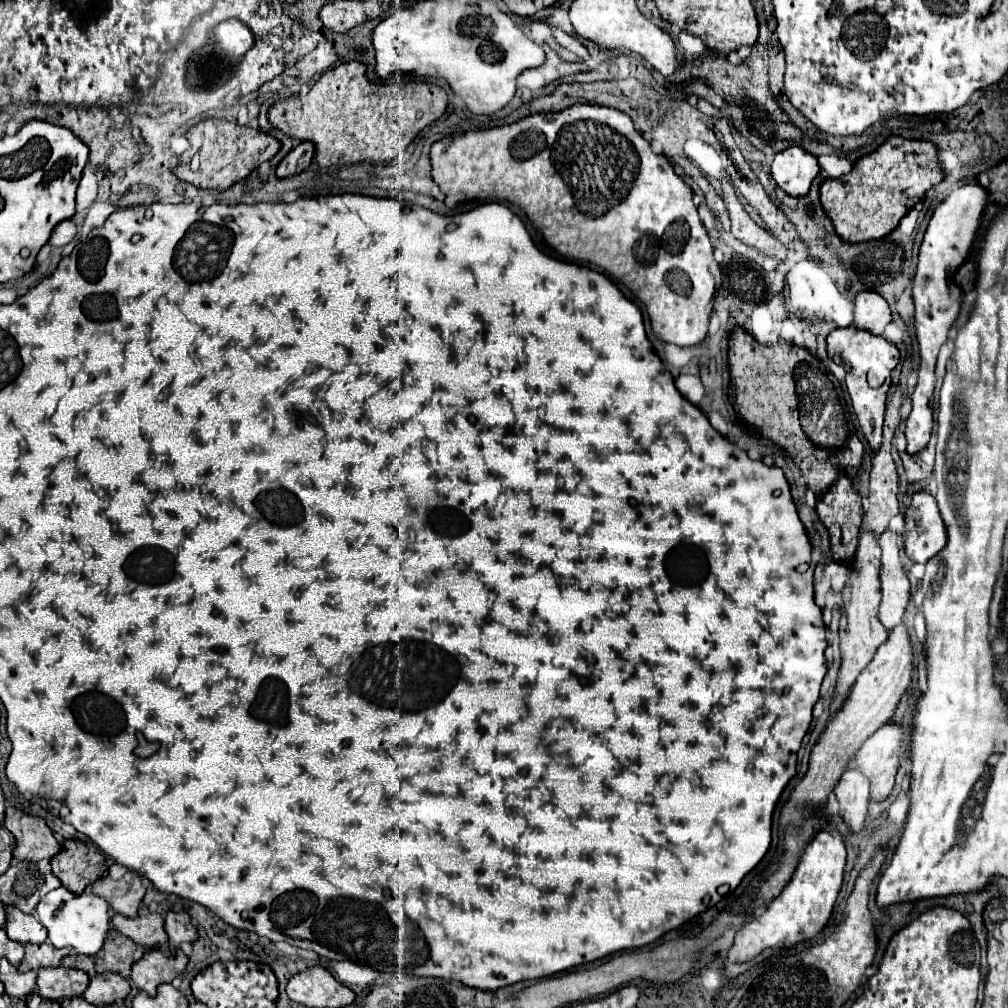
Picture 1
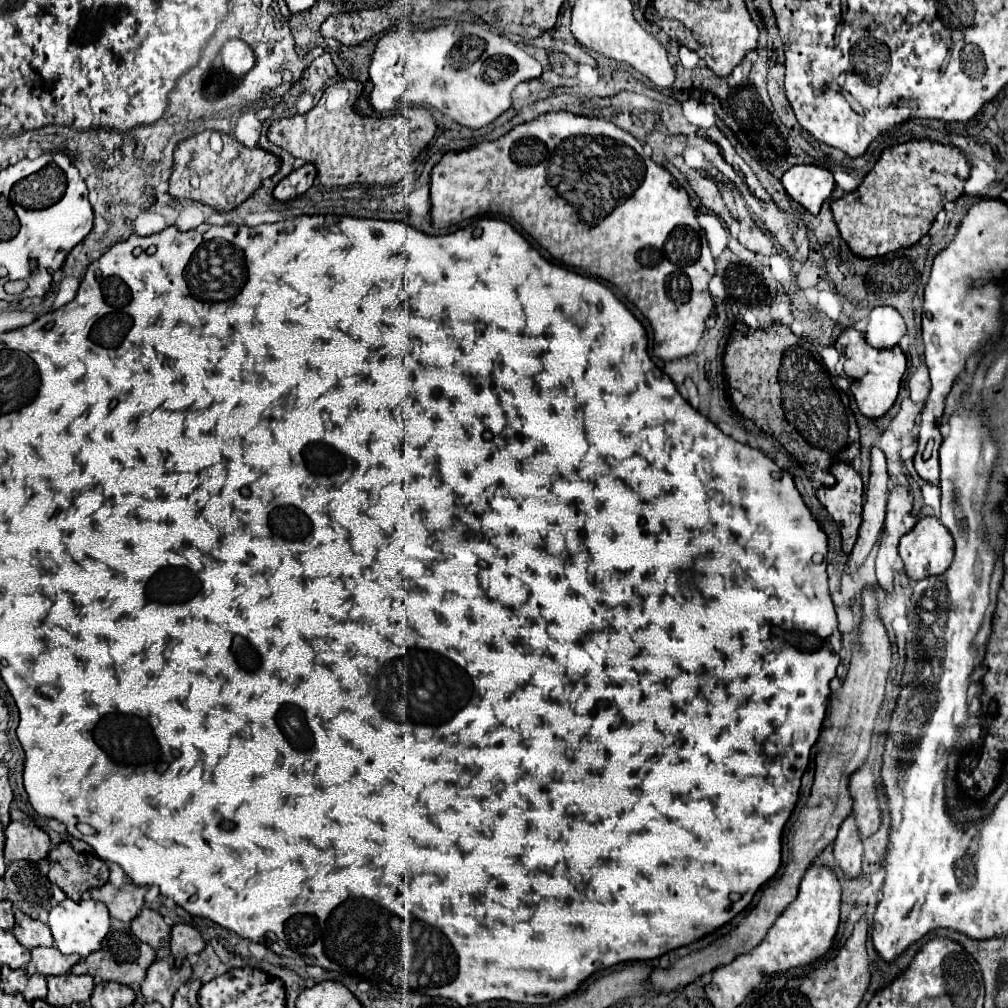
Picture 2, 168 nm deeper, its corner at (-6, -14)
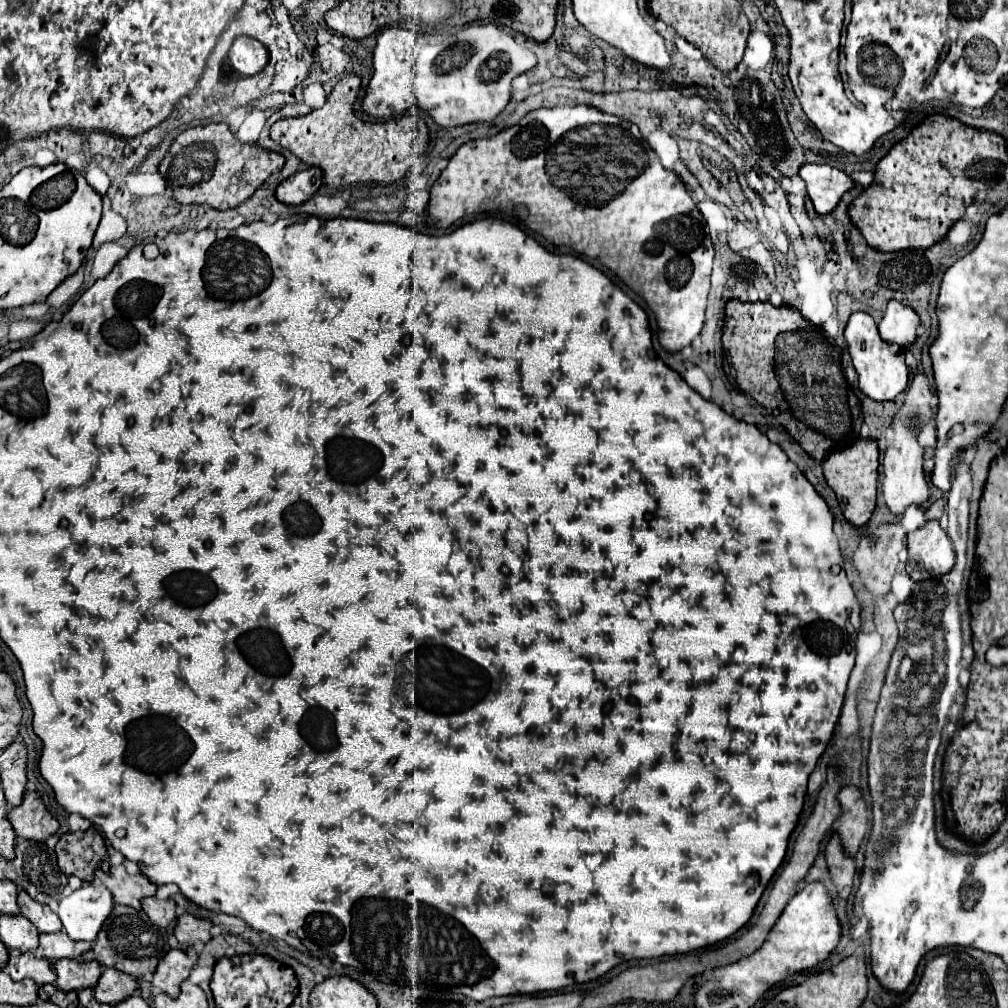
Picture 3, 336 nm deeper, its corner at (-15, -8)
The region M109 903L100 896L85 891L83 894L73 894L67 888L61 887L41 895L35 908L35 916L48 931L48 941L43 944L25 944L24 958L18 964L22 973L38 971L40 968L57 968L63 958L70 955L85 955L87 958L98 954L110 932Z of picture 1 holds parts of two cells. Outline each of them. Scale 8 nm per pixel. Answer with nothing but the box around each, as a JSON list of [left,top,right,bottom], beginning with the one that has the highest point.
[[35,887,110,958],[18,941,76,973]]

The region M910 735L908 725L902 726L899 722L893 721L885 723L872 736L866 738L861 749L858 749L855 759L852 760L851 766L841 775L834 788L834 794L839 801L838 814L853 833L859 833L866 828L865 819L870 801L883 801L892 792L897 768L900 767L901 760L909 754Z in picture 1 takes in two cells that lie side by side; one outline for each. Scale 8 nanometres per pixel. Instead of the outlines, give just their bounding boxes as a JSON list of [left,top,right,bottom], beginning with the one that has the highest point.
[[851,721,910,801],[834,767,870,833]]

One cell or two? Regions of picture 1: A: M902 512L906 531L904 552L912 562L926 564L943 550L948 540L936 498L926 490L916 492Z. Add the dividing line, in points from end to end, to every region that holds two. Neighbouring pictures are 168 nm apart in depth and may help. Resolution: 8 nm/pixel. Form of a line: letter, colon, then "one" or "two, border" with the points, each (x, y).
A: one

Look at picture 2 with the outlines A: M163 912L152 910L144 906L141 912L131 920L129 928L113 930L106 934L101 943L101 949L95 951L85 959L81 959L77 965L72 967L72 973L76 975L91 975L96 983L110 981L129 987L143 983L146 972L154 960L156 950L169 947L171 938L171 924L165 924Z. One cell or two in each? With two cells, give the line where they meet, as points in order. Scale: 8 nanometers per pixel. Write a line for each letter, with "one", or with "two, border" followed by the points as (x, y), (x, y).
A: two, border (129, 928), (137, 938), (144, 943), (148, 943), (155, 950)

